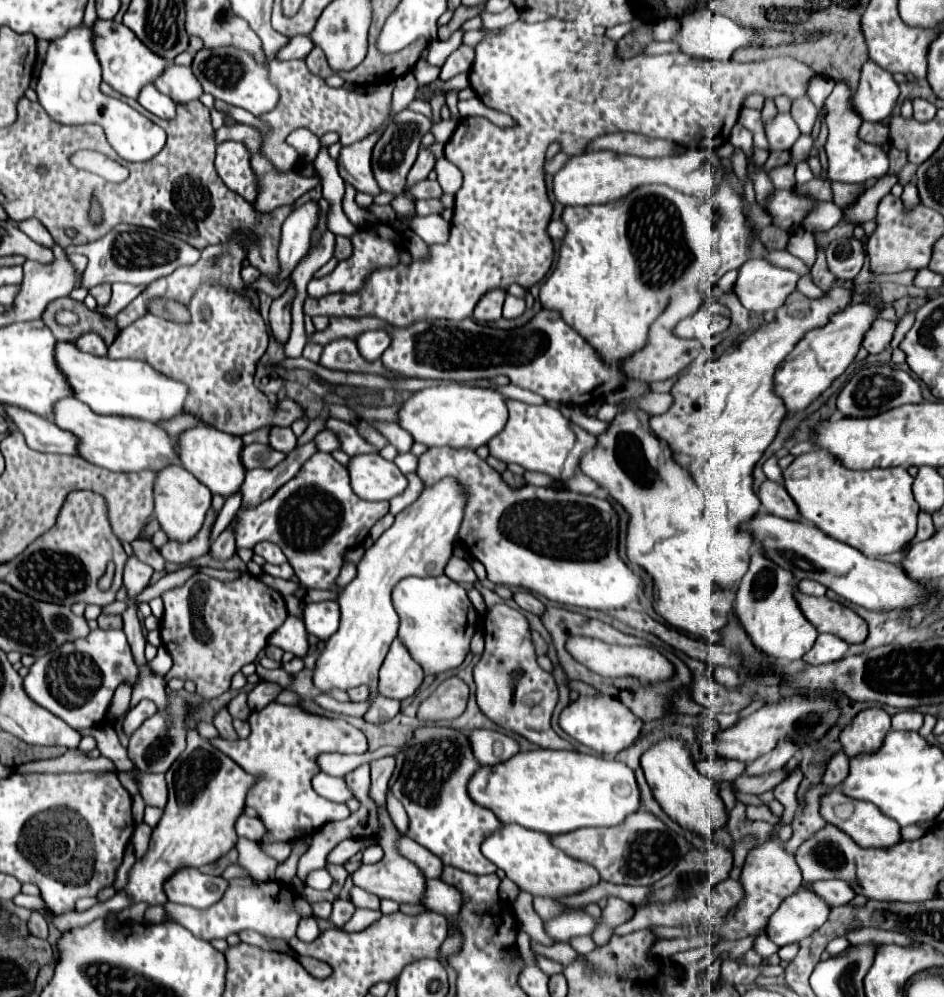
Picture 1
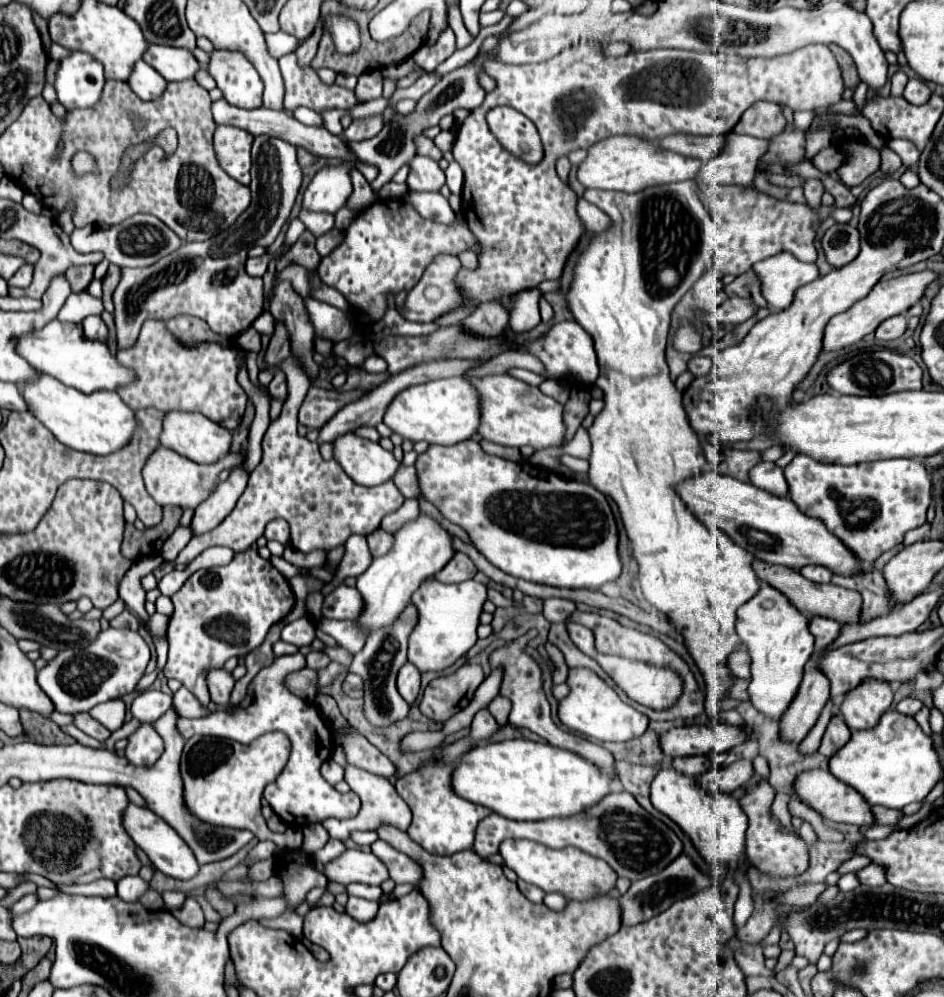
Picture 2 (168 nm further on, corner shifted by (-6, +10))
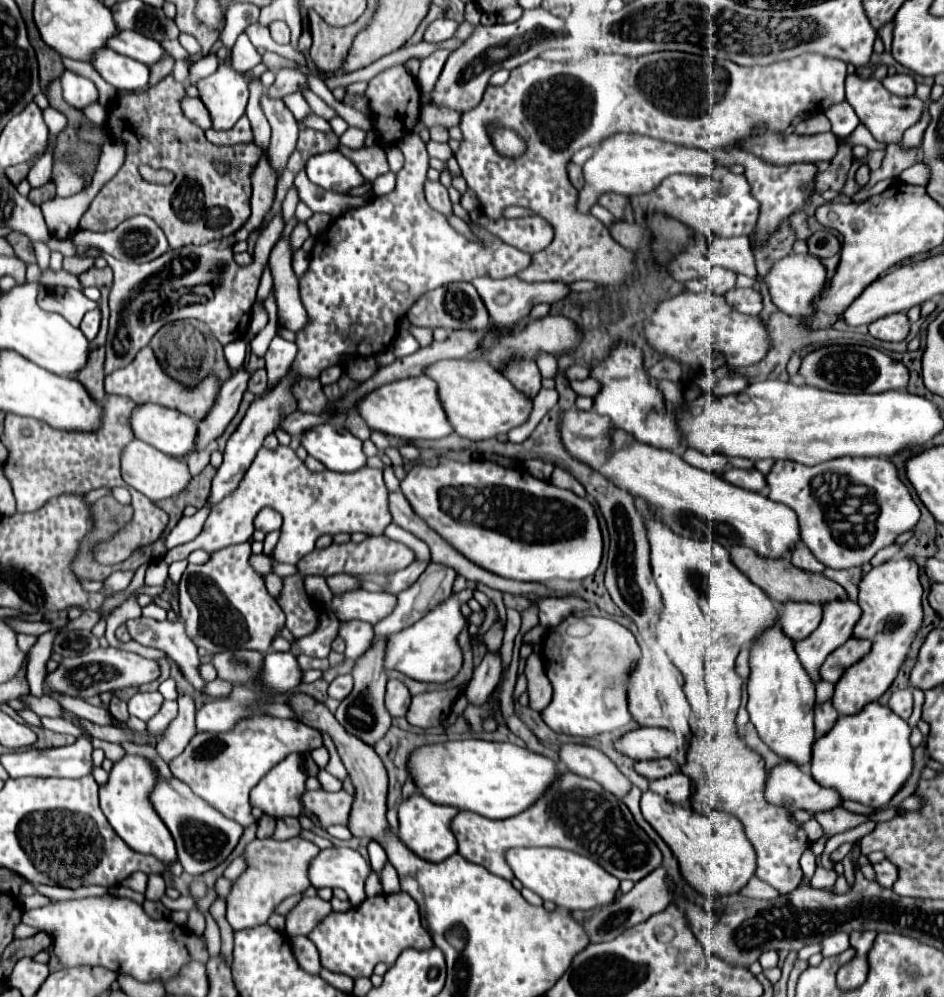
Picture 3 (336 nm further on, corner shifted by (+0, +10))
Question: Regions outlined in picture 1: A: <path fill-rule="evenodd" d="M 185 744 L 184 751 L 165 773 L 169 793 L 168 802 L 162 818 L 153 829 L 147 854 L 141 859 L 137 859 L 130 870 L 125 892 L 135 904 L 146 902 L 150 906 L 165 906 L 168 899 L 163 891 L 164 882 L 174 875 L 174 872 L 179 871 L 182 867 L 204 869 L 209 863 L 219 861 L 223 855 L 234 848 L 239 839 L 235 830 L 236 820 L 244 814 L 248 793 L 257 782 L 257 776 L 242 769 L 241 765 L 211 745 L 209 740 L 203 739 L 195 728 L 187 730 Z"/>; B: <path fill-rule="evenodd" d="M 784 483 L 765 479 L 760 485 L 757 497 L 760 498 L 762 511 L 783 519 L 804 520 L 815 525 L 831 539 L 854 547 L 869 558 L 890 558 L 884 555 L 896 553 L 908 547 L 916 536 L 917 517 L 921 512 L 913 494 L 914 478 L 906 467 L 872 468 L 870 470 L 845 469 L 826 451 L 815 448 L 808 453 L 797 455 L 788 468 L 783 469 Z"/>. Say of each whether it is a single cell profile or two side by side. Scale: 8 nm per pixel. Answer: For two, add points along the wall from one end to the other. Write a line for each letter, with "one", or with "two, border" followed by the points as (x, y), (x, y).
A: one
B: two, border (783, 484), (793, 502), (801, 519)

